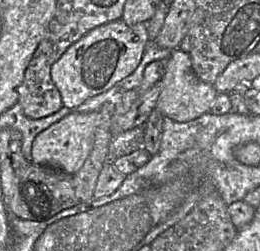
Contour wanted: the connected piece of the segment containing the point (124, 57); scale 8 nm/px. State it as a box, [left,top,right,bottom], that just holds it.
[51,19,149,108]

